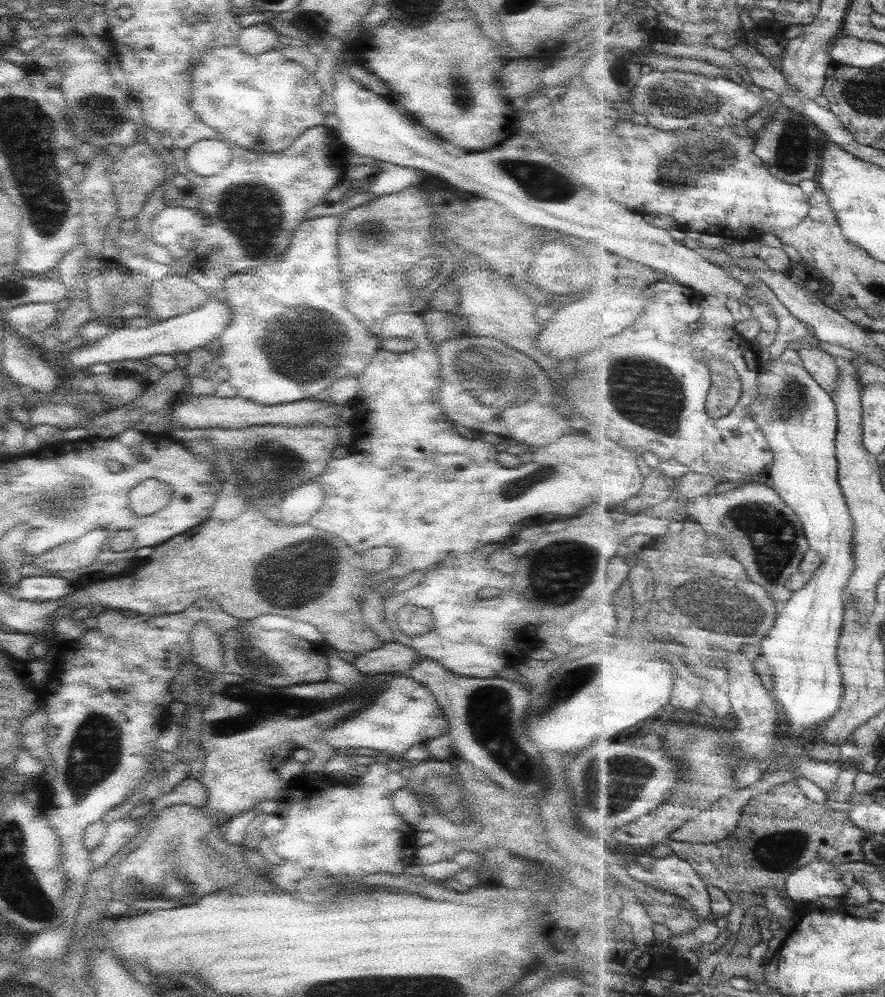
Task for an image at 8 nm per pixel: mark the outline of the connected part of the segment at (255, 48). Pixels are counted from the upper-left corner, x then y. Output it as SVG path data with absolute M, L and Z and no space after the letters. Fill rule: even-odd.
M267 21L244 27L237 38L236 44L242 52L250 56L258 56L280 46L280 34Z

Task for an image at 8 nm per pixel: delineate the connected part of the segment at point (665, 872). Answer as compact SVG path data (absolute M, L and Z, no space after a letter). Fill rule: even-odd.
M674 854L656 859L654 864L646 868L631 859L628 860L628 870L635 880L686 898L694 905L700 920L709 922L709 917L712 916L710 892L702 877L688 861Z

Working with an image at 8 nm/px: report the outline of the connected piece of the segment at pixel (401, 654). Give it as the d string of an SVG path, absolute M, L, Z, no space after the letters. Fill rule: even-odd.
M392 641L376 650L357 656L353 665L364 676L389 673L409 676L410 667L420 657L424 656L420 656L411 646Z

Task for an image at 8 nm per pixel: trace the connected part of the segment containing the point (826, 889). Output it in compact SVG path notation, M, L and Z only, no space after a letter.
M816 860L796 870L787 879L786 886L794 902L806 905L818 902L822 897L838 900L850 892L836 865L828 860Z

